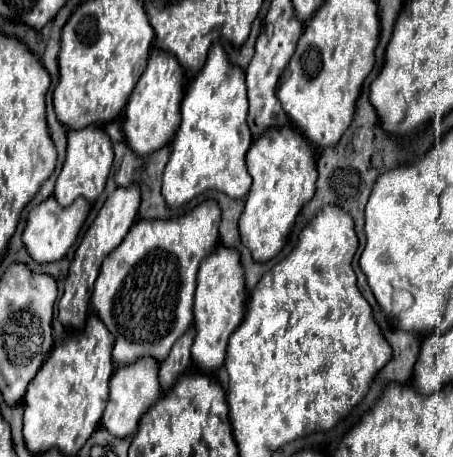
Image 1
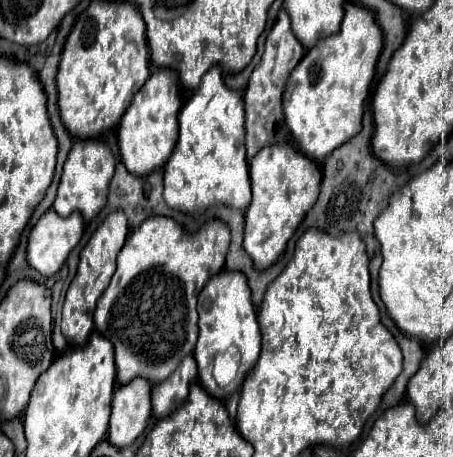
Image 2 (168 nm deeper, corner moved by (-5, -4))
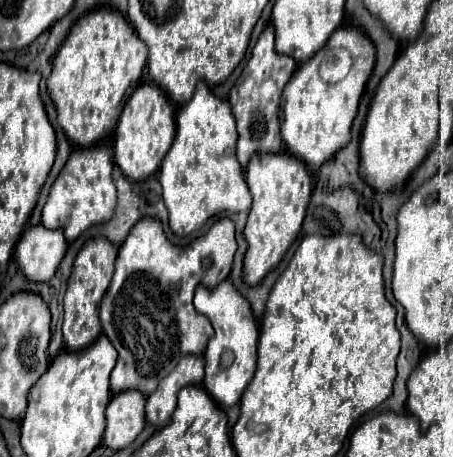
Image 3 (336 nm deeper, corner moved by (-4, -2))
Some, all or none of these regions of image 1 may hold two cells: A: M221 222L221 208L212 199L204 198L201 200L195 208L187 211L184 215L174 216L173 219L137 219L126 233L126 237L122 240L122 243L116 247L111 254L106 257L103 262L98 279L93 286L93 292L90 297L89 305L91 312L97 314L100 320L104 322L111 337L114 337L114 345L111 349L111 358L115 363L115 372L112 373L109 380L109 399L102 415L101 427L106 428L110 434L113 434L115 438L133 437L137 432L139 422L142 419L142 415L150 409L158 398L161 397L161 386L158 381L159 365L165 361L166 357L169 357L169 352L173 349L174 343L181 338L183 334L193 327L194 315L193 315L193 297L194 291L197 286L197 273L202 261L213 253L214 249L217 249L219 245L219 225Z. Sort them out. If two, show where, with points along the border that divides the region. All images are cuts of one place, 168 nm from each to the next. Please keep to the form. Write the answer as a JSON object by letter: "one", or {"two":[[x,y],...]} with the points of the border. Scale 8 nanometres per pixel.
{"A":{"two":[[159,363],[149,356],[144,356],[131,364],[118,364],[116,366]]}}

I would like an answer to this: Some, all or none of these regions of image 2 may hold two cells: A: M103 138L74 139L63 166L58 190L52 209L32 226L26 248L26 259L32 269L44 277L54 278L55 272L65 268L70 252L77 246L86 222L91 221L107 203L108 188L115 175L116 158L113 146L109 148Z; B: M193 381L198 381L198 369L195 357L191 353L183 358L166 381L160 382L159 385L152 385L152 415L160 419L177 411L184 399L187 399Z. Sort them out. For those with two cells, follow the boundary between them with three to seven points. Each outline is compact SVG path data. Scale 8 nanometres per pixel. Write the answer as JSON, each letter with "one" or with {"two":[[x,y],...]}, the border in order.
{"A":{"two":[[51,209],[63,217],[66,217],[73,210],[77,210],[86,221]]},"B":"one"}

